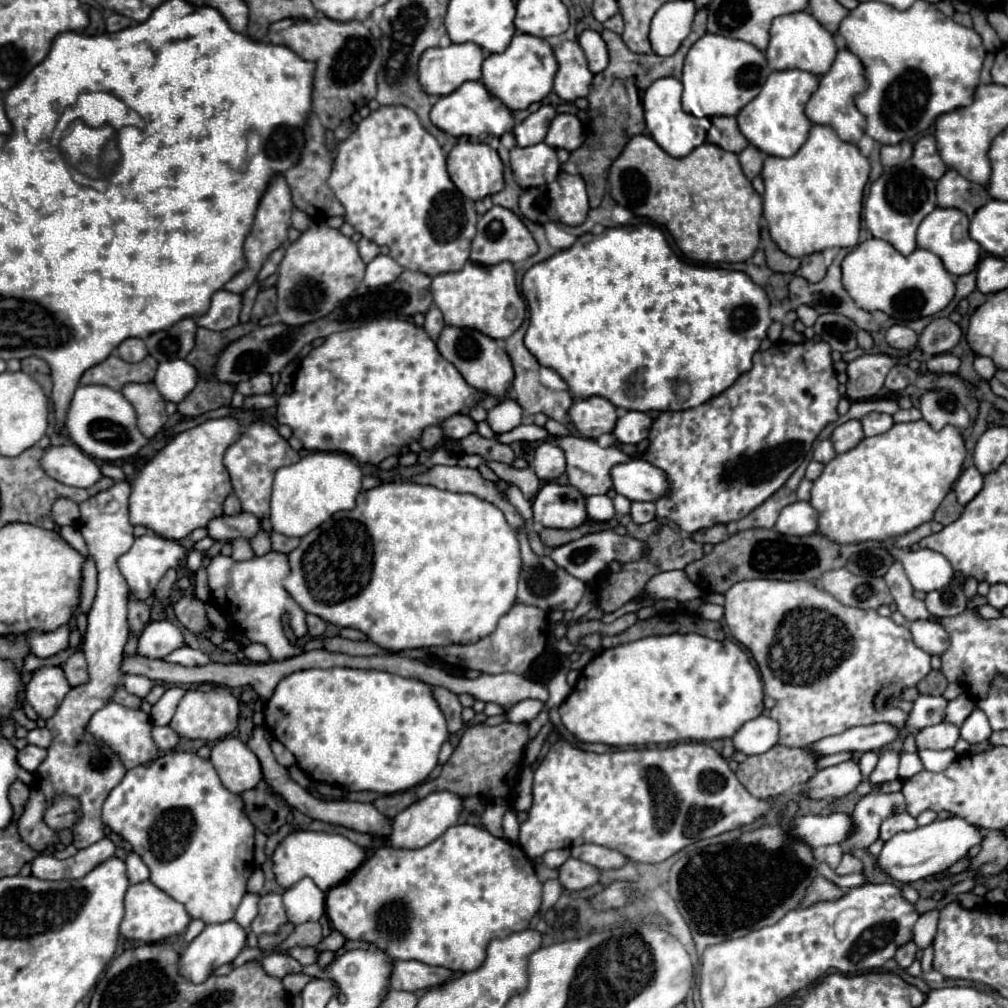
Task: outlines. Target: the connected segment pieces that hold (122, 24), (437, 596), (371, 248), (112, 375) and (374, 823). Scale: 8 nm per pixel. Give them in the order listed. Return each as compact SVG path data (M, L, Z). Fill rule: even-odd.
M113 13L113 15L107 17L107 33L117 33L117 31L129 27L129 25L131 25L131 19L127 19L119 13Z
M383 483L383 485L375 487L375 489L369 489L369 491L359 493L355 509L335 513L335 515L333 515L329 521L325 521L321 527L317 527L315 531L307 533L307 535L301 539L299 547L297 547L295 551L291 551L289 563L291 563L291 575L285 579L285 589L289 591L289 595L291 595L307 613L319 615L321 619L325 619L325 621L329 621L329 623L335 623L335 625L339 625L339 627L353 627L353 629L359 629L359 631L363 631L373 643L377 643L379 647L383 647L383 649L387 649L387 651L395 651L395 653L397 653L397 651L405 651L405 649L427 649L427 647L431 647L431 645L475 643L475 641L487 637L487 633L491 633L491 631L495 629L499 617L503 617L503 613L507 613L507 611L513 607L513 603L515 603L515 593L517 593L517 581L519 581L519 569L521 569L521 557L519 557L519 541L517 541L517 535L515 535L513 527L505 521L505 515L503 515L503 511L501 511L499 507L495 507L493 503L489 503L489 501L477 497L477 495L471 495L471 493L451 493L451 491L435 489L433 485L417 485L417 483Z
M361 239L361 241L357 243L357 247L359 247L359 255L361 255L361 259L363 259L365 263L369 263L371 259L375 259L375 257L379 255L379 247L377 247L373 241Z
M109 355L103 363L87 369L81 377L83 385L107 385L111 389L121 389L127 383L151 383L157 371L157 361L147 355L139 363L127 363L117 355Z
M255 727L251 739L249 739L249 749L259 757L261 761L261 767L263 767L263 773L265 773L265 781L271 781L271 785L275 785L275 789L279 789L279 793L283 793L283 797L287 797L287 803L295 809L299 809L301 813L313 817L313 819L319 819L319 821L325 821L325 823L331 823L331 825L341 825L341 827L347 827L347 829L353 829L353 831L359 831L359 833L369 833L369 835L387 835L389 829L391 829L391 823L387 817L383 817L375 805L371 803L357 803L357 801L349 801L349 799L339 799L339 801L319 801L315 799L307 789L303 789L301 785L293 783L289 777L287 777L287 769L281 767L273 753L271 753L271 747L269 747L269 741L265 739L265 731L263 727Z

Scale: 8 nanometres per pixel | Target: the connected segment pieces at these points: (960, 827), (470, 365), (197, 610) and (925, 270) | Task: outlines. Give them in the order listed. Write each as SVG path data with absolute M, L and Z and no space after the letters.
M949 817L949 819L935 819L925 827L917 827L909 833L897 833L891 841L883 845L881 855L877 857L877 865L901 883L911 883L923 877L931 877L937 873L947 871L955 861L963 859L971 847L983 841L983 829L975 823L969 823L963 817Z
M445 327L439 341L437 341L437 349L439 353L451 363L455 365L455 369L463 375L463 379L483 391L483 393L489 393L489 395L495 395L495 397L505 397L507 391L509 391L509 385L515 377L513 373L513 365L511 365L511 359L507 357L507 353L497 345L495 339L479 333L479 331L473 331L473 329L459 329L459 327Z
M185 595L175 603L175 615L177 619L193 633L203 633L207 635L209 629L209 621L205 615L205 607L203 601L195 599L193 595Z
M867 239L859 243L841 261L841 271L843 287L859 309L883 311L899 323L935 315L947 307L955 295L955 281L935 253L915 249L909 257L905 257L883 239Z

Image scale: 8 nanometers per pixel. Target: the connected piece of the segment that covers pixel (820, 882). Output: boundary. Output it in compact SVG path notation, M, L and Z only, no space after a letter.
M817 877L815 883L811 885L811 889L807 891L807 897L803 899L801 907L811 907L811 905L815 905L815 903L819 903L819 901L835 901L835 899L839 899L839 897L843 897L843 895L845 895L845 893L843 893L841 887L837 887L835 883L827 881L827 879L823 879L823 877Z

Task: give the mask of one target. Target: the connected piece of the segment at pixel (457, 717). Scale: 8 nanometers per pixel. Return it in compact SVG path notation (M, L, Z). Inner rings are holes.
M433 687L433 695L435 695L439 707L445 713L445 719L447 719L447 725L449 725L449 733L457 733L465 725L465 721L461 717L463 705L459 703L459 697L455 693L451 693L449 689L443 689L443 687Z

